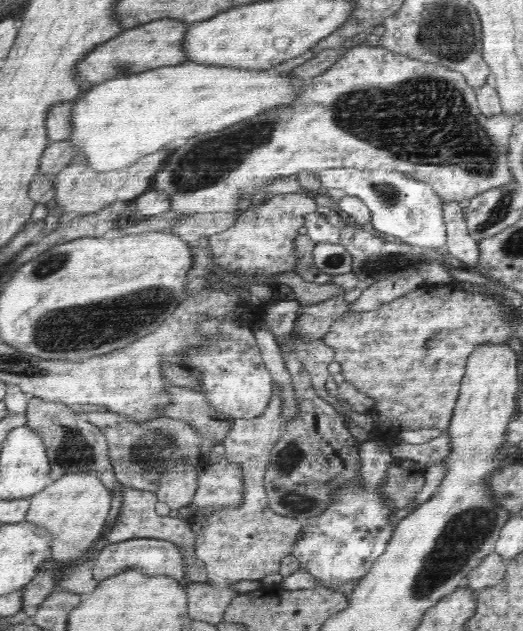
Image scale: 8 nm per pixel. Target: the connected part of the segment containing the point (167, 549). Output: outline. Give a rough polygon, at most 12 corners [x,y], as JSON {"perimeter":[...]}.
{"perimeter":[[154,538],[108,543],[91,561],[102,582],[126,569],[186,577],[182,549]]}

